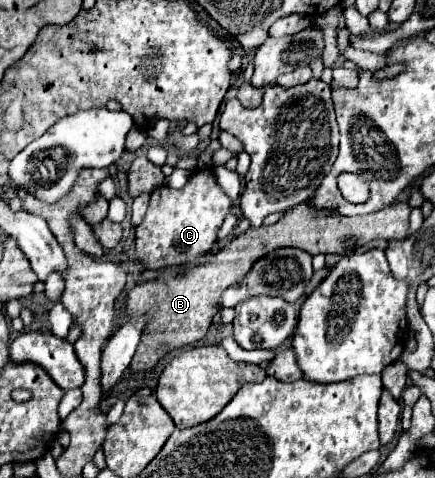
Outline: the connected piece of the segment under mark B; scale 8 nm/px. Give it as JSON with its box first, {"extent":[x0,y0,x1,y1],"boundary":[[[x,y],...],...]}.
{"extent":[125,202,409,374],"boundary":[[[305,202],[287,210],[285,216],[273,224],[273,226],[261,226],[261,228],[249,228],[245,234],[239,238],[233,238],[227,248],[223,248],[217,254],[209,254],[209,262],[199,264],[191,268],[185,276],[175,276],[175,278],[163,278],[147,284],[137,284],[135,288],[129,290],[127,294],[127,304],[125,312],[135,318],[147,312],[151,316],[151,324],[147,324],[147,330],[143,330],[143,340],[139,342],[139,348],[133,356],[131,362],[131,372],[141,374],[141,372],[151,372],[159,360],[169,354],[175,348],[183,348],[189,344],[195,344],[201,340],[209,326],[213,316],[219,310],[219,296],[223,294],[225,288],[239,284],[243,276],[251,270],[251,264],[255,260],[267,256],[269,252],[277,248],[299,248],[309,252],[311,256],[315,254],[347,254],[355,250],[355,246],[363,246],[371,240],[383,238],[383,240],[403,240],[409,230],[409,204],[391,204],[375,214],[367,216],[353,216],[353,218],[343,218],[333,212],[317,210],[307,206]]]}

